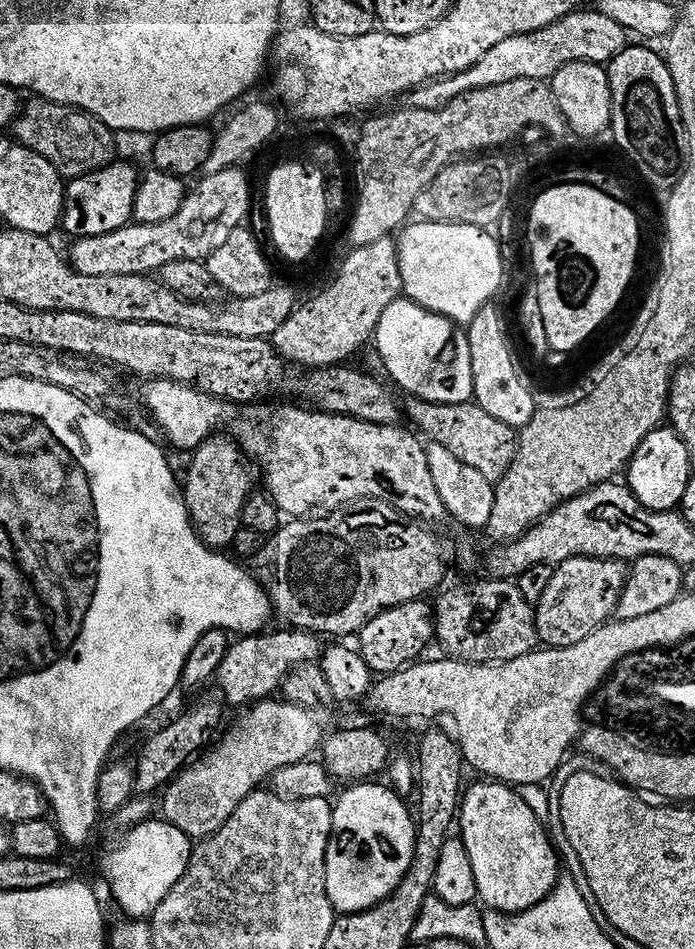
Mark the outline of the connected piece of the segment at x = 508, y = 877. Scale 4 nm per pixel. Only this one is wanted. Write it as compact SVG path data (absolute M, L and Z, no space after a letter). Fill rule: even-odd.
M488 782L485 788L479 788L476 784L472 800L464 800L468 803L468 816L462 812L458 816L459 831L468 828L468 839L463 844L468 852L470 866L473 867L479 903L484 903L483 907L493 912L518 913L530 910L548 897L550 888L544 885L544 876L557 875L556 852L535 810L516 792L519 791L515 787L499 782Z

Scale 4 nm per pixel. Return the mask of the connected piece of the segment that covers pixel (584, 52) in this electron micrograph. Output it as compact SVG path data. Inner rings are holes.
M584 10L573 12L566 18L543 28L542 31L511 36L488 51L486 58L480 60L474 67L437 80L430 80L411 90L406 98L407 105L416 109L437 110L443 107L444 103L478 89L520 80L547 81L555 76L562 66L572 61L607 65L615 55L629 45L628 32L620 24L607 22L599 12L592 14L586 12Z

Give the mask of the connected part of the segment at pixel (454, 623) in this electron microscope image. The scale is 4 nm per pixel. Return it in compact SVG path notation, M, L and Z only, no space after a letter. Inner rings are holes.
M477 579L477 584L465 588L452 588L446 596L446 604L440 604L434 615L434 636L444 647L443 655L463 664L499 664L505 660L522 658L537 647L536 618L533 605L520 593L519 583L511 580Z

